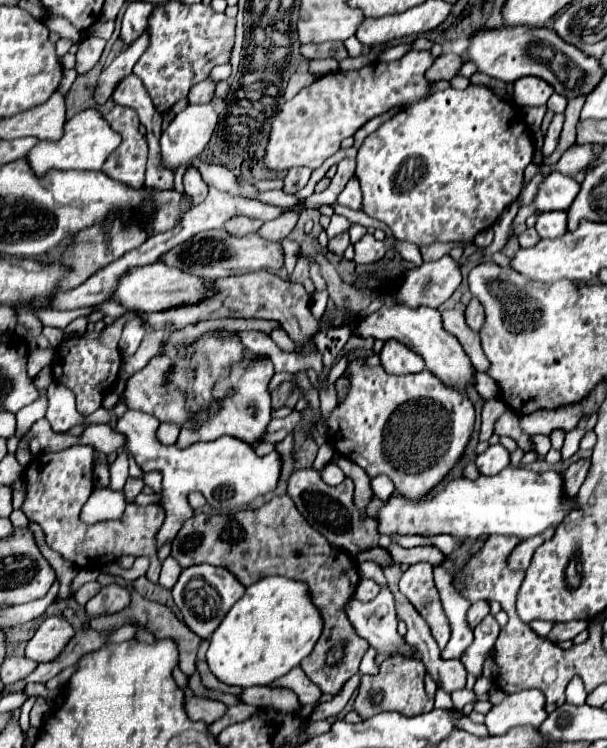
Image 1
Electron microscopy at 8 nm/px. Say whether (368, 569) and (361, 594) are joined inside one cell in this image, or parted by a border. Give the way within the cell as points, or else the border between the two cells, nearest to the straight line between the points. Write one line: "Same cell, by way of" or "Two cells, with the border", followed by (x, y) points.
Two cells, with the border (361, 579), (374, 580), (377, 584), (379, 584), (379, 586), (381, 586), (381, 588)

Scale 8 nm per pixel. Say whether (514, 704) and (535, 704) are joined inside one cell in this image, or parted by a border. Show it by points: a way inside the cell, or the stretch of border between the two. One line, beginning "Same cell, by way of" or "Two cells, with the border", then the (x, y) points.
Same cell, by way of (524, 699)

